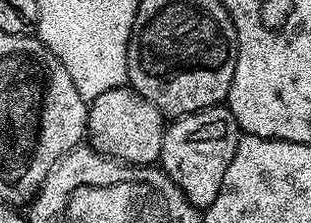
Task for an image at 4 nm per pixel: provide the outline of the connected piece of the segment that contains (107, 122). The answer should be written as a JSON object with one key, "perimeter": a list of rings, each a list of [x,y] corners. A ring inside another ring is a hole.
{"perimeter":[[[129,85],[108,89],[108,93],[100,93],[100,97],[89,100],[88,103],[86,135],[89,146],[124,164],[157,164],[162,157],[167,126],[167,116],[163,115],[160,109],[156,109],[152,101],[148,101]]]}

